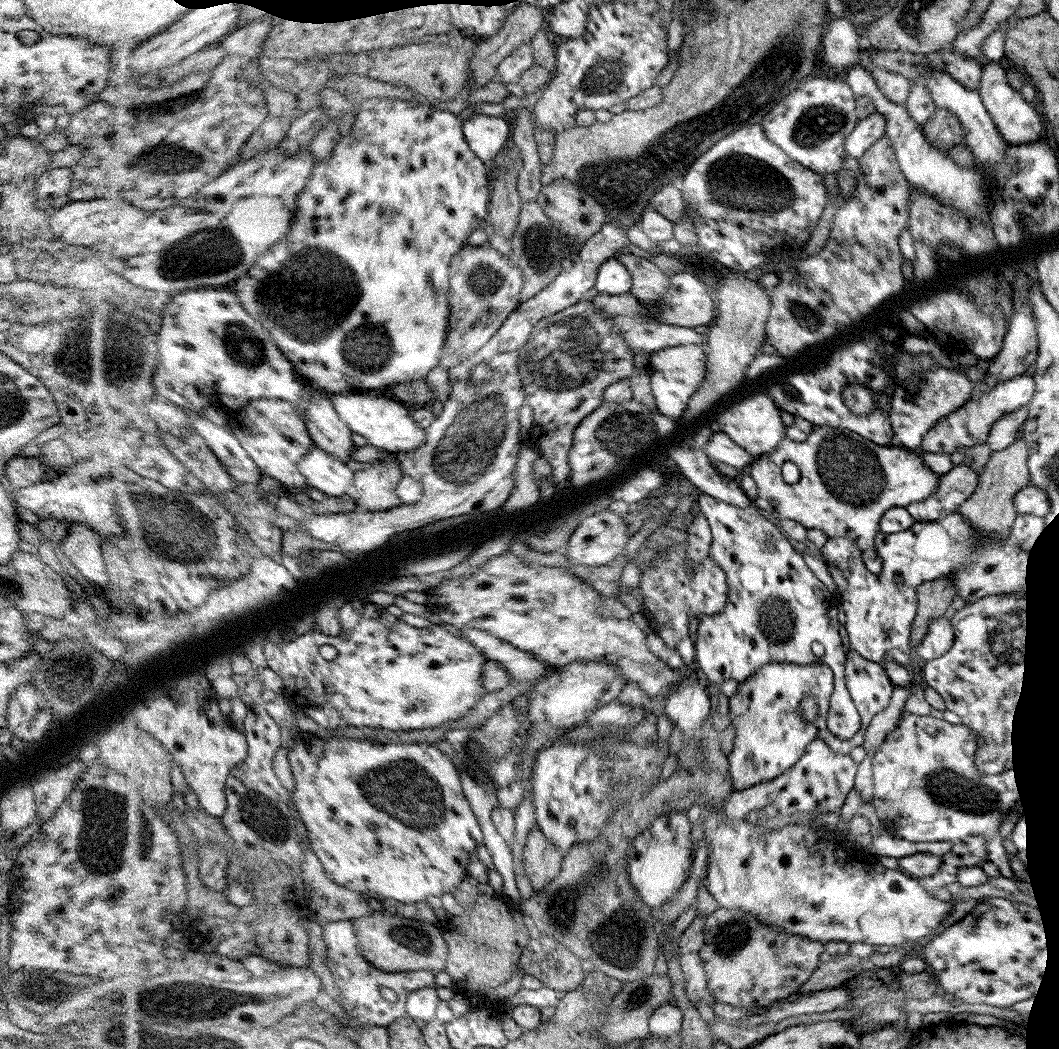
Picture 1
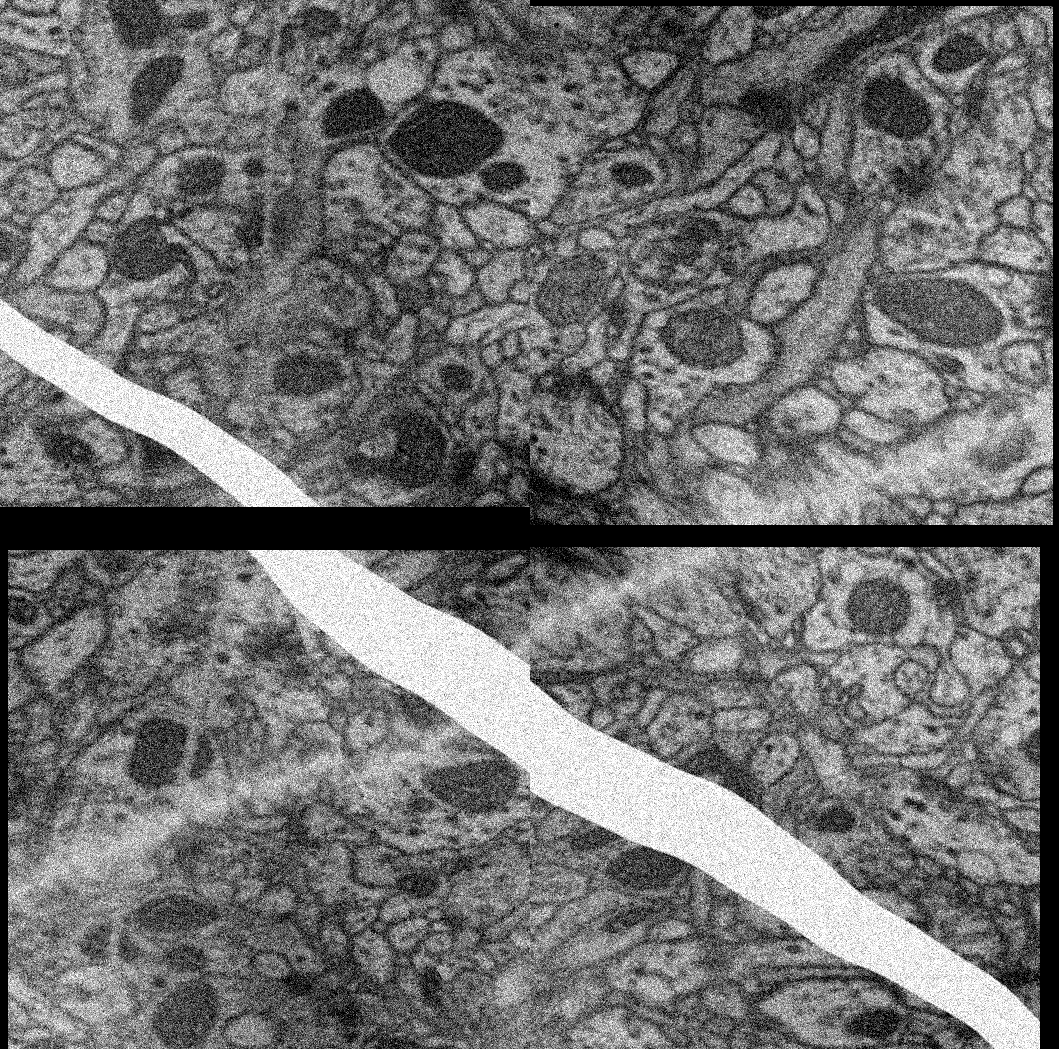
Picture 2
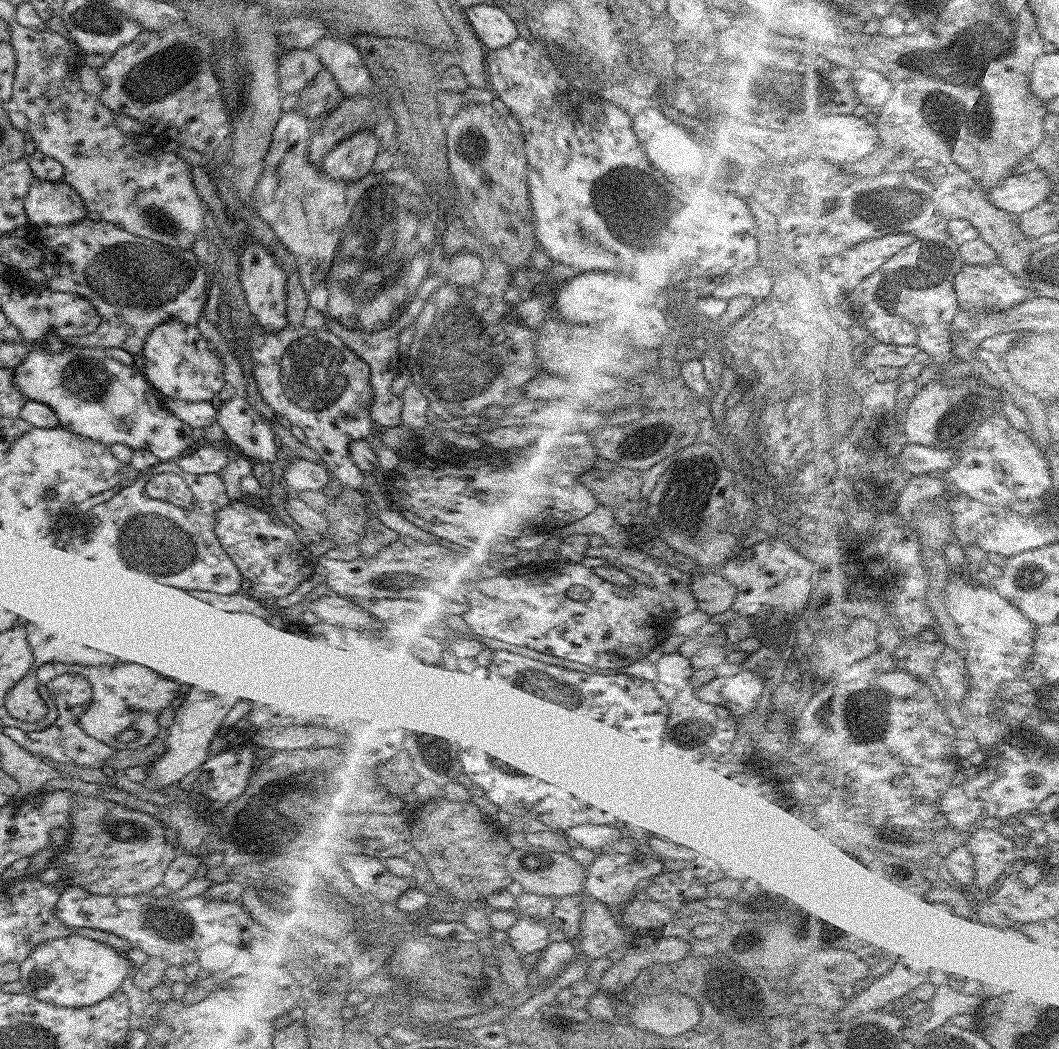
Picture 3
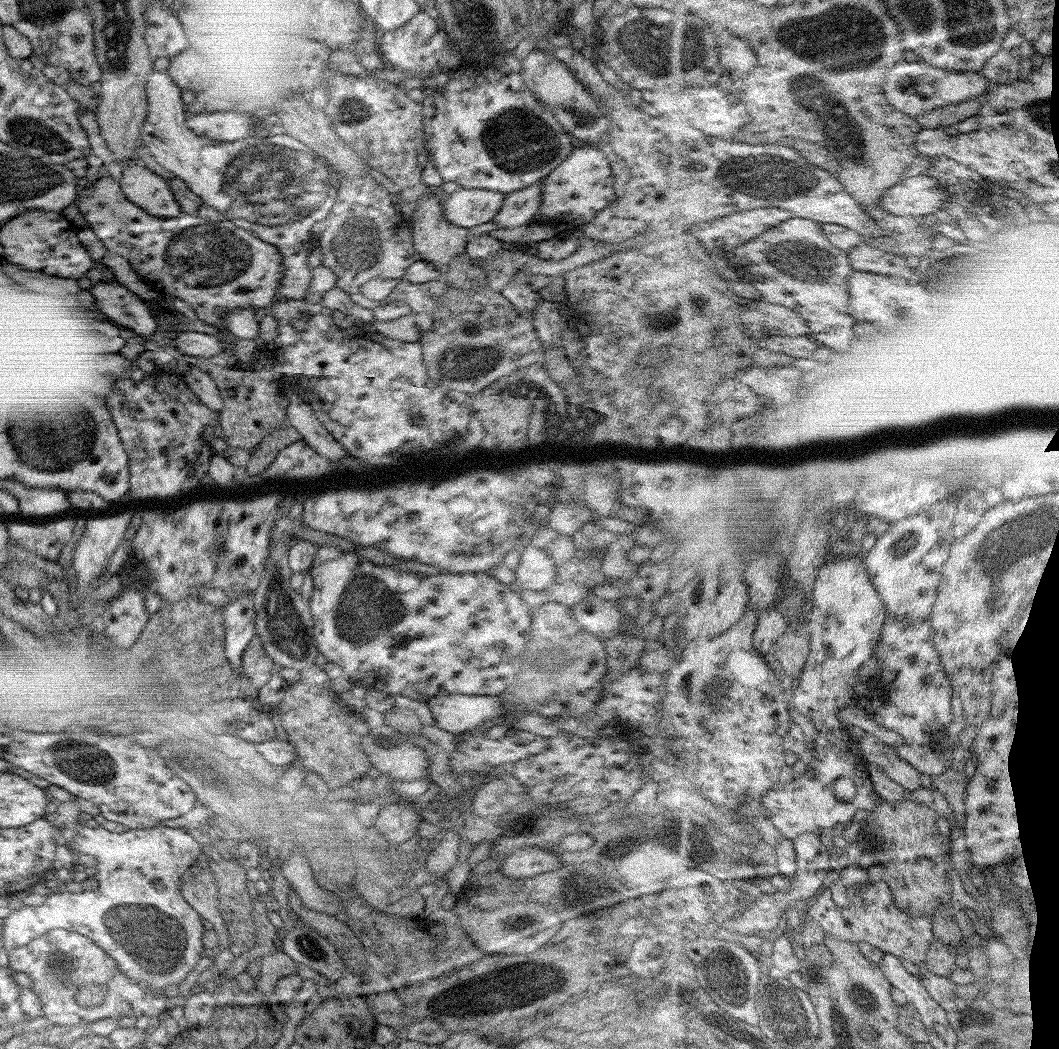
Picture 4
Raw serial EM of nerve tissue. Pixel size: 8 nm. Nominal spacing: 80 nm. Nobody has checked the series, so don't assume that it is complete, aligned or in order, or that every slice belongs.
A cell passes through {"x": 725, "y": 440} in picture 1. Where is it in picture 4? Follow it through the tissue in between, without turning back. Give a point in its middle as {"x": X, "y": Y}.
{"x": 38, "y": 283}

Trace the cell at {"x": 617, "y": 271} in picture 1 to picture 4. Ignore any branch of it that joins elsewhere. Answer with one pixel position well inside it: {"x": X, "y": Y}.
{"x": 226, "y": 127}

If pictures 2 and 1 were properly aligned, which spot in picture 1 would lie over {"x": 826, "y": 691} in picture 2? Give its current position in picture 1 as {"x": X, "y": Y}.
{"x": 723, "y": 732}

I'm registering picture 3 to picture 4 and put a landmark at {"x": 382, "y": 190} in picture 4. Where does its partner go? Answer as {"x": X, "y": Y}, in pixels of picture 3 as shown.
{"x": 487, "y": 272}

